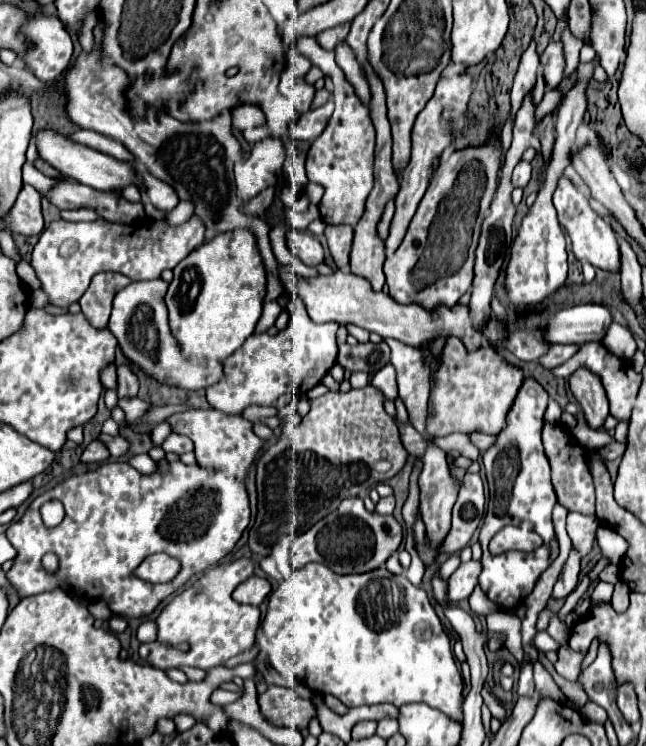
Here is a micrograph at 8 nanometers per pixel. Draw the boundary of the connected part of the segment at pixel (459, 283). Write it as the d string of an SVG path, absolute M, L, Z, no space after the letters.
M497 127L491 139L477 147L455 149L443 157L433 173L431 185L397 251L385 261L389 295L399 303L421 303L425 309L437 305L453 307L473 285L473 263L481 223L497 191L503 145Z

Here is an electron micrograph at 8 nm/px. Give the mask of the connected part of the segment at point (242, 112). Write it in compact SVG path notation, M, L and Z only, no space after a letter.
M241 105L237 109L231 111L233 115L233 125L243 131L247 127L257 127L257 125L263 125L265 123L265 115L261 109L251 109L251 105Z

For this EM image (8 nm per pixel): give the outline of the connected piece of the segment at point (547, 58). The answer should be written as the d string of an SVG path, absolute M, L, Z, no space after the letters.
M553 41L547 45L547 49L541 55L541 65L543 65L543 75L549 87L557 87L563 79L565 73L565 51L563 51L563 41Z

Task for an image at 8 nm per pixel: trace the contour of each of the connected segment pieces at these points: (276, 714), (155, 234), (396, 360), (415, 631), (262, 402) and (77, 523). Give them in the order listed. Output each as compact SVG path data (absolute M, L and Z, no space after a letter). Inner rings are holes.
M269 685L263 695L259 695L259 707L267 721L281 727L307 727L307 721L315 715L311 701L301 699L293 689L281 685Z
M195 215L179 227L169 227L165 221L157 221L149 227L145 223L119 225L105 219L95 223L53 221L43 229L33 249L31 265L43 285L43 291L49 295L49 301L59 307L69 307L81 299L91 277L101 271L117 271L133 281L159 279L165 269L173 269L203 241L205 227L201 219L195 219Z
M385 339L391 347L391 363L397 371L399 397L409 414L409 423L429 439L426 431L427 399L429 399L429 357L423 349L409 347L395 339Z
M309 563L303 569L293 569L291 572L286 572L283 580L283 583L277 587L277 591L273 591L268 596L267 615L263 619L261 629L263 629L265 637L269 639L273 653L279 659L291 661L293 673L295 673L299 683L307 685L313 693L321 693L321 695L331 693L347 707L379 705L379 703L391 703L395 707L403 707L405 703L427 703L429 707L443 711L445 715L449 715L451 719L457 719L463 725L463 677L457 669L455 655L451 651L451 641L449 641L447 633L443 631L443 625L441 625L433 605L429 603L427 593L421 587L415 587L413 583L409 583L405 573L393 575L385 567L379 567L377 571L367 571L365 575L337 575L335 571L331 571L329 567L325 567L321 563Z
M301 299L287 305L289 325L277 335L251 335L229 359L225 359L225 379L207 389L207 401L225 415L241 415L247 407L273 407L275 401L293 391L305 395L329 373L337 361L337 323L313 323Z
M163 459L157 463L157 471L153 475L141 475L129 463L103 463L95 471L89 471L85 475L73 475L51 491L45 491L43 495L31 501L19 521L9 525L7 539L17 549L17 559L15 565L7 571L7 577L21 597L45 593L59 587L61 583L69 583L75 589L81 589L83 595L91 601L107 599L113 613L127 617L149 615L165 597L169 597L185 581L189 581L191 575L201 573L203 569L215 565L219 559L231 553L241 533L249 525L249 513L249 499L243 481L231 479L213 469L203 469L199 465L189 467L181 461L167 463ZM51 499L59 499L65 507L65 519L57 527L45 527L39 513L41 505ZM49 551L59 557L57 575L49 575L41 567L41 557ZM153 553L167 553L181 563L181 571L175 579L167 583L149 583L133 575L139 563Z

